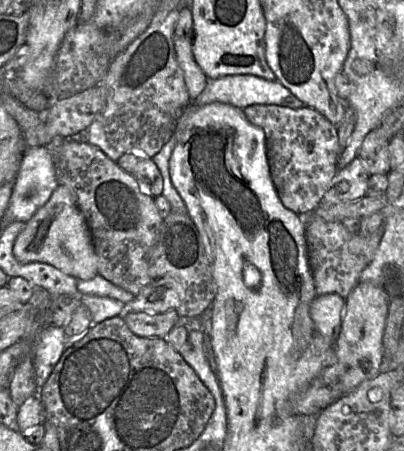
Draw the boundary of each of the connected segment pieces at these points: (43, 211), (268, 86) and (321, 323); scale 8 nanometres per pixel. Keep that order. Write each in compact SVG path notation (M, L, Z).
M58 185L49 200L26 222L14 242L13 255L20 263L49 263L77 280L89 280L98 274L89 226L68 187Z
M252 75L208 79L204 90L194 102L198 105L219 102L241 110L255 104L278 105L292 109L307 106L279 81L268 81Z
M335 293L317 296L310 305L310 316L316 330L331 344L338 339L346 299Z

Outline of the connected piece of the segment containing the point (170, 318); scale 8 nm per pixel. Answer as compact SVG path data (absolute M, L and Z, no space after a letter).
M174 309L156 314L124 312L122 316L128 328L140 337L165 337L181 319Z

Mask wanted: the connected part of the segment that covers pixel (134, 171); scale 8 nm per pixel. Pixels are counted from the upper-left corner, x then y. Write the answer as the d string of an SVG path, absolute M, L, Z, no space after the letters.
M124 154L116 163L125 172L132 175L151 196L158 197L162 194L163 179L152 159Z

